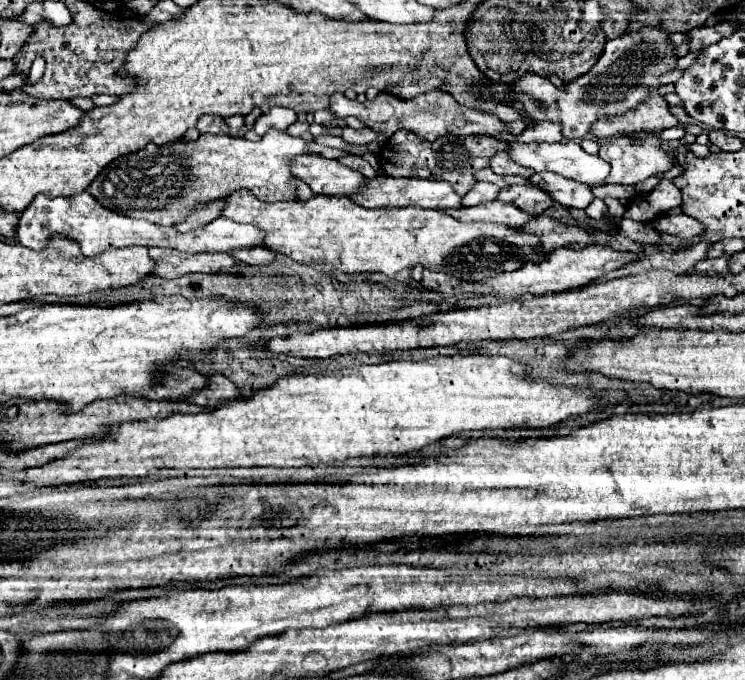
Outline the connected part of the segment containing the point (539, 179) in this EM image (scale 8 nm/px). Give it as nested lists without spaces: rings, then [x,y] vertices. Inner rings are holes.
[[[535,172],[529,180],[531,180],[531,184],[537,184],[537,186],[545,188],[555,202],[559,202],[563,206],[569,206],[569,208],[585,210],[595,198],[587,184],[581,184],[581,182],[575,182],[575,180],[567,180],[567,178],[559,176],[559,174]]]

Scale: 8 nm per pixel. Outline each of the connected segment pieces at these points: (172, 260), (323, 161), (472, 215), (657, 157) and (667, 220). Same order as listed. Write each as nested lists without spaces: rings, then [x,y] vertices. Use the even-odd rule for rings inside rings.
[[[149,248],[155,258],[155,272],[161,278],[181,278],[191,272],[221,272],[231,270],[239,262],[229,254],[183,254],[171,248]]]
[[[315,154],[295,158],[291,174],[303,180],[315,194],[325,196],[353,196],[367,182],[367,178],[363,178],[353,168]]]
[[[493,200],[485,202],[473,208],[461,208],[461,210],[447,210],[449,216],[461,220],[461,222],[501,222],[513,228],[523,228],[527,222],[531,222],[531,214],[525,210],[519,210],[517,206]]]
[[[623,134],[615,138],[607,138],[601,142],[599,156],[611,164],[611,174],[605,184],[637,184],[647,180],[649,176],[657,176],[675,166],[673,150],[663,150],[659,134]]]
[[[677,214],[677,216],[661,216],[661,218],[655,218],[651,222],[651,226],[659,232],[669,232],[669,234],[675,234],[679,238],[693,238],[697,234],[703,232],[703,226],[699,220],[687,216],[687,214]]]

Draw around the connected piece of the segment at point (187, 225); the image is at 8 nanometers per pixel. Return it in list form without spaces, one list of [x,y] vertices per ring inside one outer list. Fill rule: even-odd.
[[[217,200],[217,202],[211,202],[211,204],[197,206],[186,220],[176,224],[175,228],[179,230],[179,232],[184,233],[199,228],[201,224],[209,224],[209,222],[213,222],[215,218],[221,216],[223,206],[225,206],[225,200]]]

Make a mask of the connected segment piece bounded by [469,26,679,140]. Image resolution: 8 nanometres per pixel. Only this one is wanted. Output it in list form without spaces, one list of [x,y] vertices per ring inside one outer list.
[[[643,26],[637,32],[625,32],[623,36],[609,40],[597,64],[589,72],[571,82],[565,82],[563,86],[555,86],[539,74],[525,74],[511,84],[487,80],[477,82],[469,90],[477,98],[491,98],[495,104],[521,102],[531,122],[559,122],[563,136],[567,140],[575,140],[585,138],[597,120],[611,120],[629,110],[635,110],[641,102],[647,100],[647,96],[661,96],[659,76],[675,70],[677,60],[679,56],[673,42],[669,40],[669,32],[659,30],[657,26]]]

